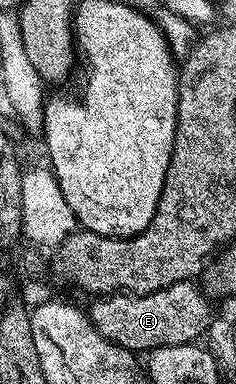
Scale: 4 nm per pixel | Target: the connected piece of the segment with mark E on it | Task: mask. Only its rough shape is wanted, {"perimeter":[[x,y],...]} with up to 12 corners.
{"perimeter":[[195,282],[106,295],[86,314],[111,343],[196,343],[214,318]]}

